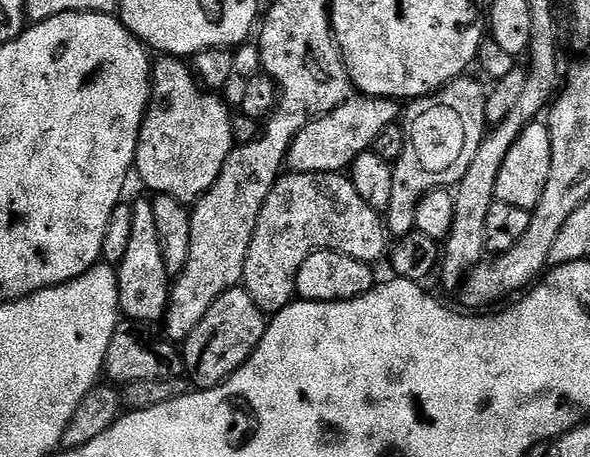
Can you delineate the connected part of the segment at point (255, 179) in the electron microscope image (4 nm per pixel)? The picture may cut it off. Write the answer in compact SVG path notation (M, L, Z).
M265 134L258 136L255 144L239 143L230 157L224 162L222 173L216 178L216 182L205 192L193 205L190 214L190 225L192 226L192 242L188 250L188 262L184 266L182 275L173 281L170 289L170 306L166 309L164 325L166 332L174 342L185 342L196 330L196 326L208 314L212 302L220 298L230 288L237 288L243 283L242 271L248 254L248 246L252 242L252 234L256 230L256 222L260 218L260 210L272 190L272 186L283 175L286 164L286 154L290 151L290 143L282 140L269 140Z

